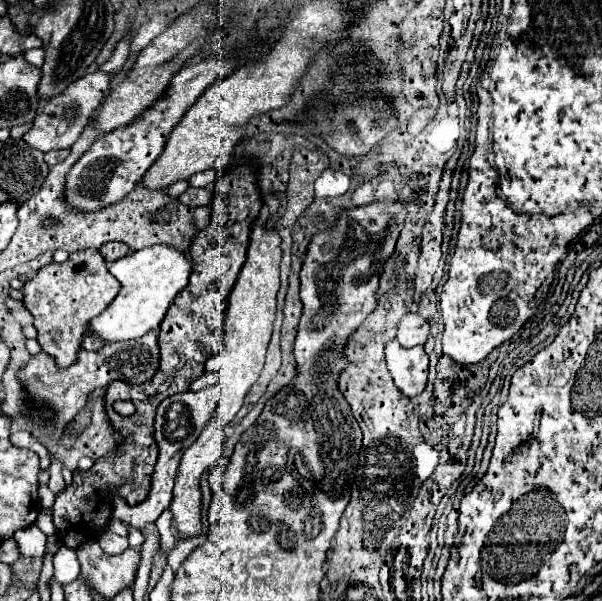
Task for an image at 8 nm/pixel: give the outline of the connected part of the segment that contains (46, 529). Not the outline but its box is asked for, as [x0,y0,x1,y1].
[35,510,55,536]

